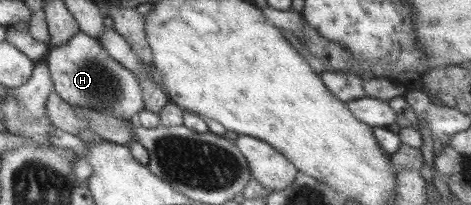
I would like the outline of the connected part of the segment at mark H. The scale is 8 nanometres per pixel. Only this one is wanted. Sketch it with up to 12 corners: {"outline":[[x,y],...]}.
{"outline":[[83,32],[50,47],[53,91],[70,106],[134,120],[136,76]]}

